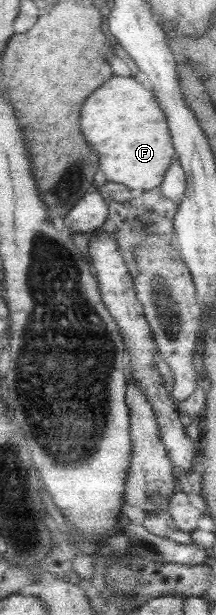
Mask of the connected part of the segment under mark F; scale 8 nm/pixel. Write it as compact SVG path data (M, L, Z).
M112 76L86 100L82 106L82 135L88 141L92 150L98 152L100 170L104 172L107 181L112 181L128 187L130 190L157 190L166 174L166 170L176 157L172 146L170 131L164 111L158 105L152 91L138 83L134 77Z

